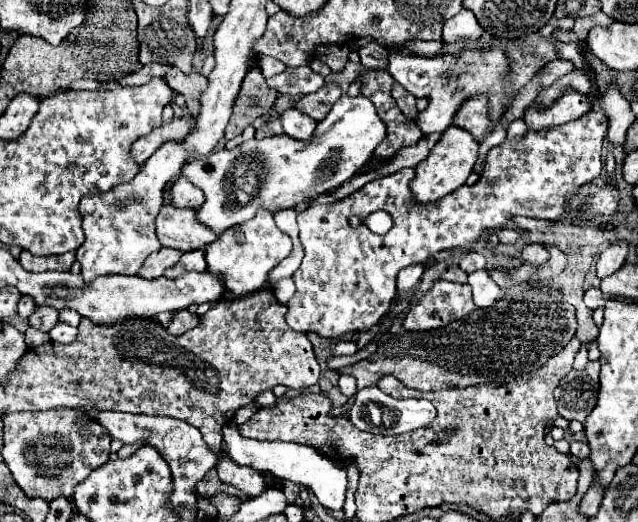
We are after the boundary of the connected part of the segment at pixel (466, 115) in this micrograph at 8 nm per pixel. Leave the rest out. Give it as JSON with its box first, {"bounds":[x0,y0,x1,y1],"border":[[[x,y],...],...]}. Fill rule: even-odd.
{"bounds":[452,95,492,139],"border":[[[474,95],[464,99],[464,103],[460,105],[460,109],[456,111],[452,125],[466,129],[474,139],[482,139],[492,121],[488,119],[488,107],[486,107],[486,97],[484,95]]]}

